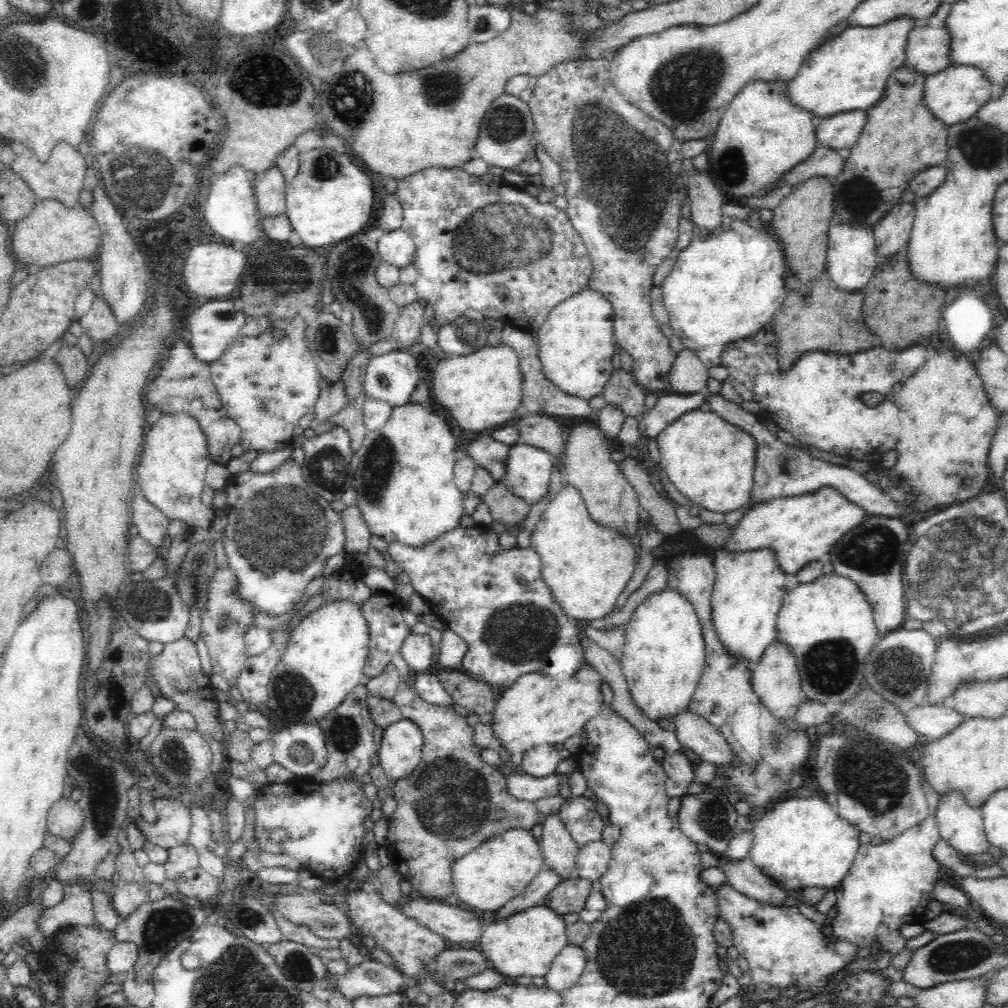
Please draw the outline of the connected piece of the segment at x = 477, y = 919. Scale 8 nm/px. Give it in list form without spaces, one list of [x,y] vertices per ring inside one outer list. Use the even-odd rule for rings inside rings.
[[[405,897],[400,909],[408,918],[416,920],[418,924],[444,937],[451,947],[474,947],[483,931],[483,918],[478,912],[467,911],[455,904],[445,903],[444,900]]]

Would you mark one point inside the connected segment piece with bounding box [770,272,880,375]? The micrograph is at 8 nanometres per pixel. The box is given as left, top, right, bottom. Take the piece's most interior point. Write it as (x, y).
(830, 321)

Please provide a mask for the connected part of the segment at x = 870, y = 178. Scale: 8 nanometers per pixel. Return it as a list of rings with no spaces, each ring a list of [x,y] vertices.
[[[905,64],[899,66],[898,68],[896,68],[896,70],[894,70],[893,75],[889,77],[883,98],[874,107],[871,107],[868,111],[866,111],[866,124],[864,124],[864,128],[862,128],[859,140],[857,141],[857,144],[854,144],[854,146],[850,148],[850,154],[845,160],[844,168],[842,169],[842,172],[837,176],[837,180],[832,181],[834,195],[834,215],[831,220],[832,223],[850,224],[851,226],[856,227],[876,226],[877,223],[880,223],[882,219],[884,219],[891,211],[893,211],[894,207],[897,207],[897,205],[901,203],[901,201],[903,200],[901,193],[909,188],[909,182],[918,175],[918,172],[925,171],[926,168],[939,166],[944,162],[944,160],[946,160],[946,157],[949,155],[949,146],[947,145],[949,130],[944,123],[940,123],[939,120],[932,116],[930,112],[928,112],[927,109],[924,107],[924,82],[926,82],[926,76],[919,75],[919,73],[915,71],[910,71],[910,69],[905,66]]]

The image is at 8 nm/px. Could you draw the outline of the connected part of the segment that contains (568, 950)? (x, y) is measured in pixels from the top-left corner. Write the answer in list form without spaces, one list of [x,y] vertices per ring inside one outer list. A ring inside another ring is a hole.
[[[568,943],[554,958],[549,971],[544,975],[544,986],[563,991],[574,986],[586,966],[587,956],[581,945]]]

